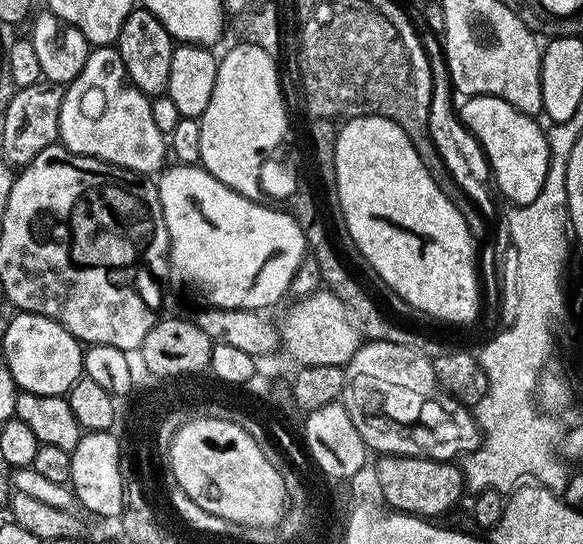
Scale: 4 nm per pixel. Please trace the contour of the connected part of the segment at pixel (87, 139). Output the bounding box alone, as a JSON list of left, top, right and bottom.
[59,45,168,175]

